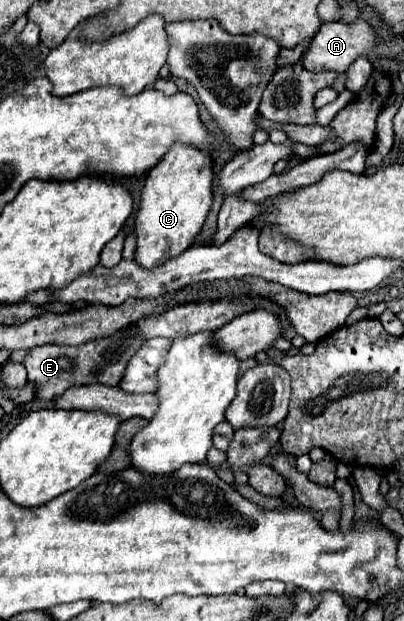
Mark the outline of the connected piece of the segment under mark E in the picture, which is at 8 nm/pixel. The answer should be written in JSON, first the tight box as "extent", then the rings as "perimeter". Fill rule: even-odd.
{"extent":[23,326,143,400],"perimeter":[[[125,326],[117,330],[113,336],[99,338],[85,342],[81,346],[57,346],[57,344],[45,344],[37,346],[29,352],[29,356],[23,360],[29,380],[35,384],[35,396],[41,400],[53,400],[59,394],[63,394],[69,386],[79,384],[105,384],[105,386],[119,386],[121,378],[125,376],[125,364],[129,364],[129,358],[137,354],[137,350],[143,346],[143,336],[135,326]]]}

